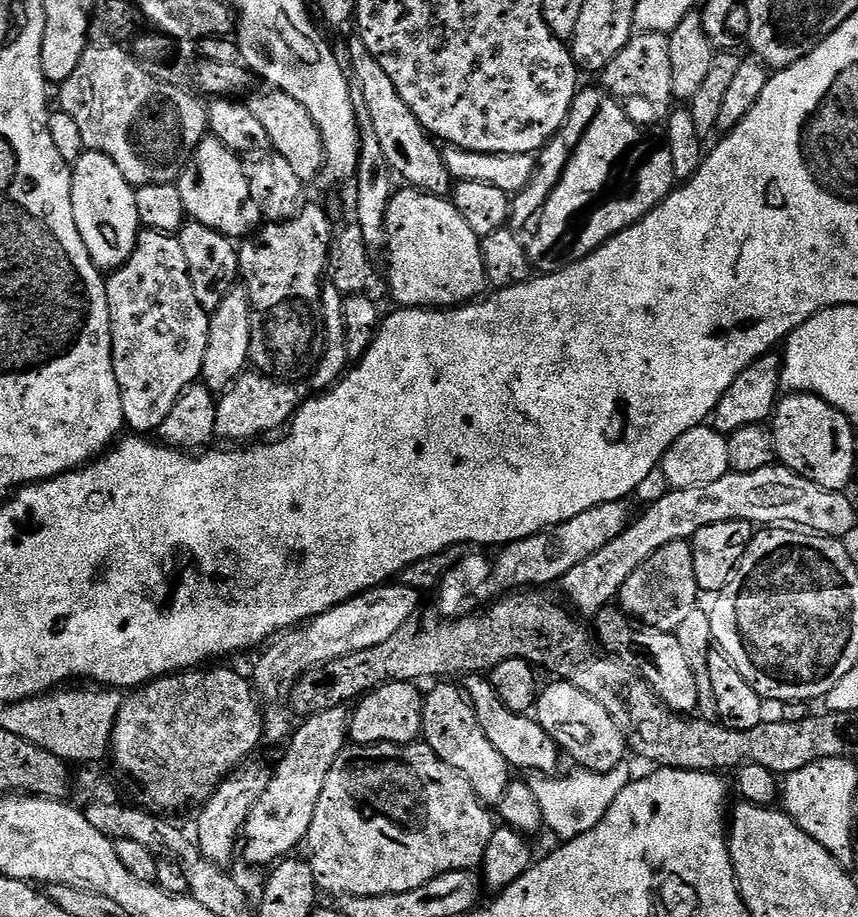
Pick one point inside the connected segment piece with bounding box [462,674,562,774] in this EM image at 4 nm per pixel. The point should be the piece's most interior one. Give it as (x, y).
(520, 739)

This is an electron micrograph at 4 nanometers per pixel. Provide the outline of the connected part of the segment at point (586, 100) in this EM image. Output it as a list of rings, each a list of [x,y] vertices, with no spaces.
[[[586,86],[577,91],[576,98],[571,106],[571,112],[568,115],[568,120],[560,129],[558,136],[552,139],[537,155],[535,173],[531,183],[529,183],[528,187],[522,192],[519,192],[512,201],[512,214],[509,220],[509,227],[513,231],[522,231],[521,229],[531,219],[533,221],[540,214],[545,201],[548,200],[549,195],[556,188],[558,181],[560,181],[565,166],[568,165],[571,160],[572,150],[580,144],[581,138],[584,136],[586,129],[594,118],[597,117],[598,110],[603,106],[605,99],[606,94],[604,90],[598,86],[596,86],[596,88],[587,88]]]

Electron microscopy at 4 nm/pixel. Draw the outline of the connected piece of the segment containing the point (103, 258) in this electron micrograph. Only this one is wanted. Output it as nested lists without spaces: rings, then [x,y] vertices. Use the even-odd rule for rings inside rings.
[[[85,151],[74,165],[72,205],[78,234],[82,234],[82,242],[96,267],[101,270],[123,267],[136,249],[142,225],[133,185],[122,178],[122,170],[118,170],[115,160],[101,152]]]

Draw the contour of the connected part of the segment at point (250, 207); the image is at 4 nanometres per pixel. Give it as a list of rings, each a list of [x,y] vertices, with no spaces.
[[[206,138],[197,146],[194,159],[178,181],[185,213],[192,220],[202,222],[202,226],[210,226],[210,230],[229,238],[251,237],[262,224],[258,206],[251,200],[245,165],[240,160],[222,141]]]

